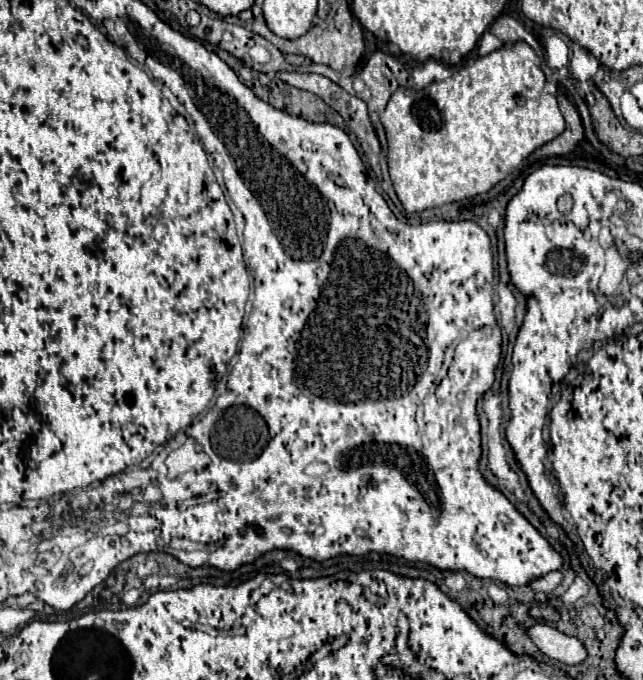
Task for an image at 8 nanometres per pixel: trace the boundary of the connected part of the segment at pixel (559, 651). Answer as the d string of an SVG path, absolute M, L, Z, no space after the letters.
M536 622L526 630L526 634L532 638L538 650L552 660L558 660L564 664L580 664L586 658L586 648L578 638L562 634L548 624Z

